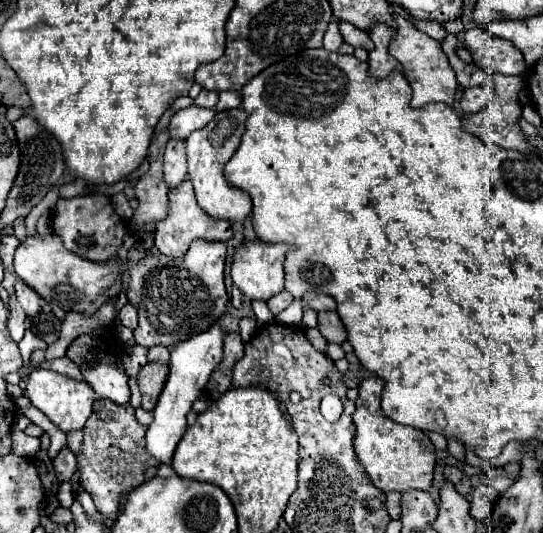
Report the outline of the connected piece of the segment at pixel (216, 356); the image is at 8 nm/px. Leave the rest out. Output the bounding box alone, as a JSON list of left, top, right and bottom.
[146,323,224,465]

